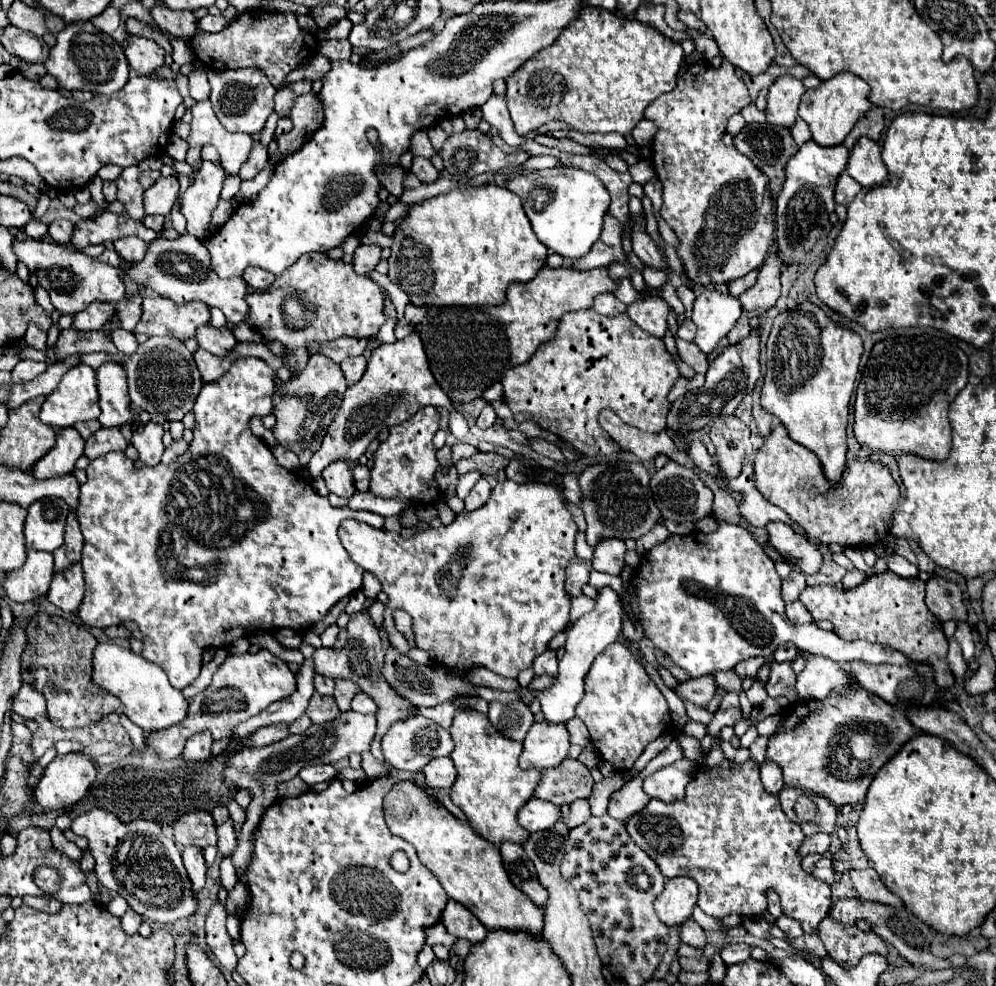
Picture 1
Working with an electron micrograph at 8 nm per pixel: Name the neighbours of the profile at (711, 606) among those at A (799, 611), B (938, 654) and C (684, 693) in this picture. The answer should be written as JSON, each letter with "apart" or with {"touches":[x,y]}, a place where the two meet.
{"A":{"touches":[791,621]},"B":{"touches":[879,644]},"C":{"touches":[701,675]}}

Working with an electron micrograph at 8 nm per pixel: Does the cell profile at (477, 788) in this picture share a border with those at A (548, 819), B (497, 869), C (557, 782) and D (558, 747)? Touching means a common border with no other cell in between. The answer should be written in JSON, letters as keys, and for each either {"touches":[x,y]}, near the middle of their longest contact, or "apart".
{"A":{"touches":[517,815]},"B":{"touches":[480,836]},"C":{"touches":[537,783]},"D":{"touches":[519,763]}}

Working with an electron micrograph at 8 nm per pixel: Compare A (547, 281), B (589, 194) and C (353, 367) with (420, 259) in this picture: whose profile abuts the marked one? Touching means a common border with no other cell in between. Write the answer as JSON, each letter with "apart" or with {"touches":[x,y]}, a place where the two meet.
{"A":{"touches":[490,305]},"B":{"touches":[527,217]},"C":"apart"}

